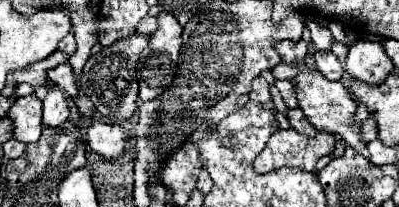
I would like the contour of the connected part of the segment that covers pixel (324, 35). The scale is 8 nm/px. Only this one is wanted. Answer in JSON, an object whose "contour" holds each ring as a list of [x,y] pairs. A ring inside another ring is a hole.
{"contour":[[[315,21],[308,22],[305,26],[310,30],[316,51],[329,51],[331,49],[334,38],[328,28],[320,26]]]}

